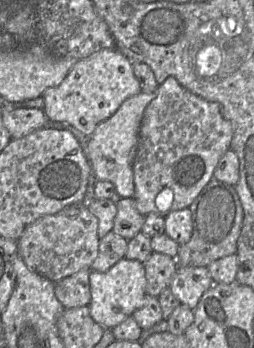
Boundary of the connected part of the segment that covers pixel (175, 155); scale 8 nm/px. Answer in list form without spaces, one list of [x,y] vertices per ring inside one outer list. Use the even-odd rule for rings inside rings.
[[[174,77],[158,85],[155,96],[146,106],[138,132],[133,161],[134,196],[137,210],[143,215],[157,214],[163,218],[172,211],[187,208],[213,178],[219,159],[231,149],[233,130],[218,103],[207,101],[182,87]]]

